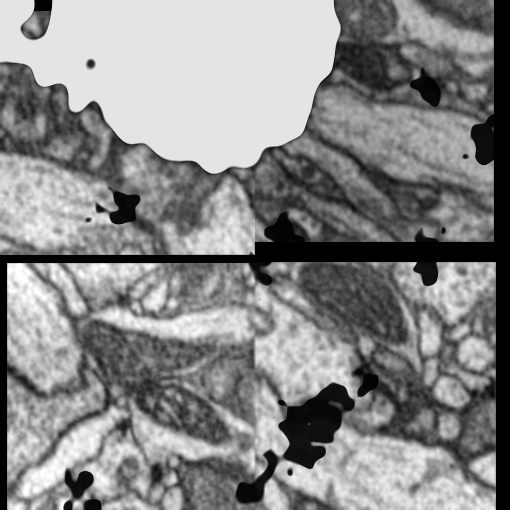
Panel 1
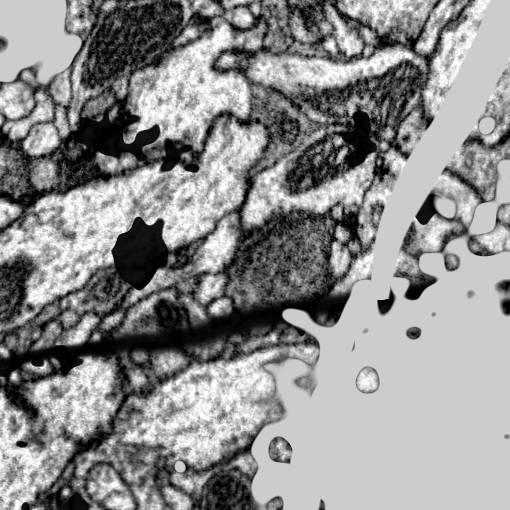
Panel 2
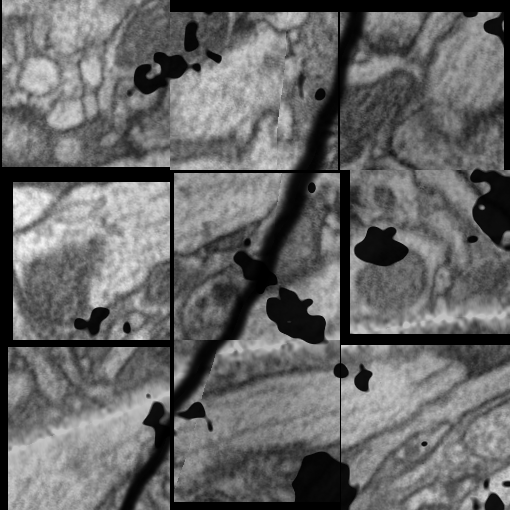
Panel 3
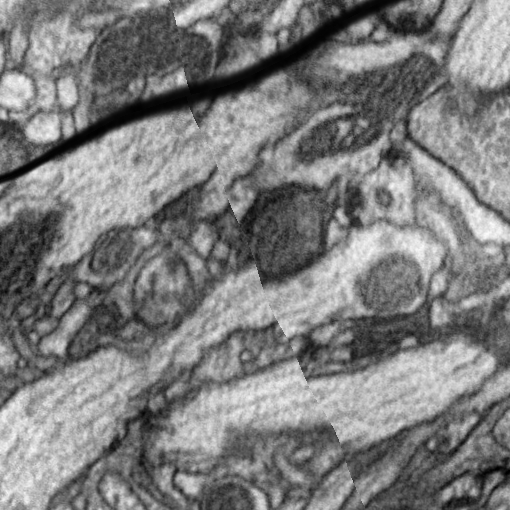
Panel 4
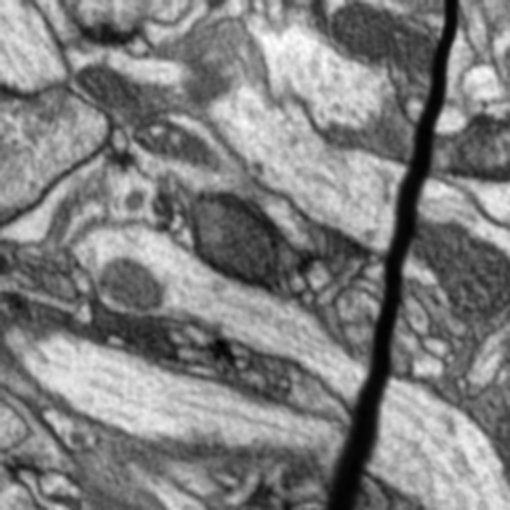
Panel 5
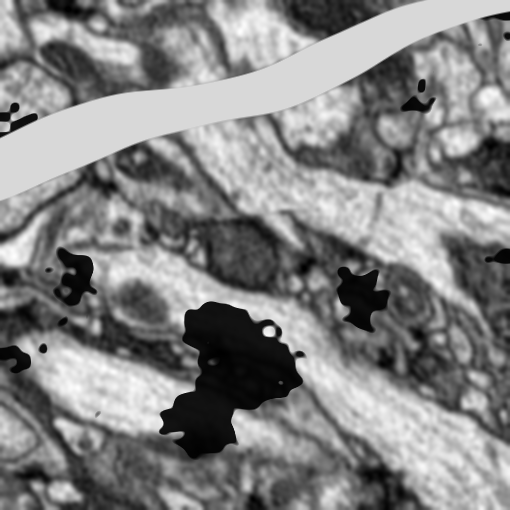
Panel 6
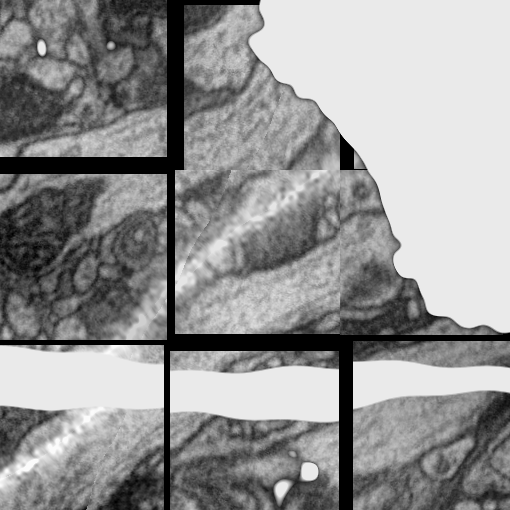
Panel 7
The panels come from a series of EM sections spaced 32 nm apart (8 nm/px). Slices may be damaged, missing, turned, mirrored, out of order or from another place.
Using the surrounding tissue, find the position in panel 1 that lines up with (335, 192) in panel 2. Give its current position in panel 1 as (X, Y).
(174, 442)

